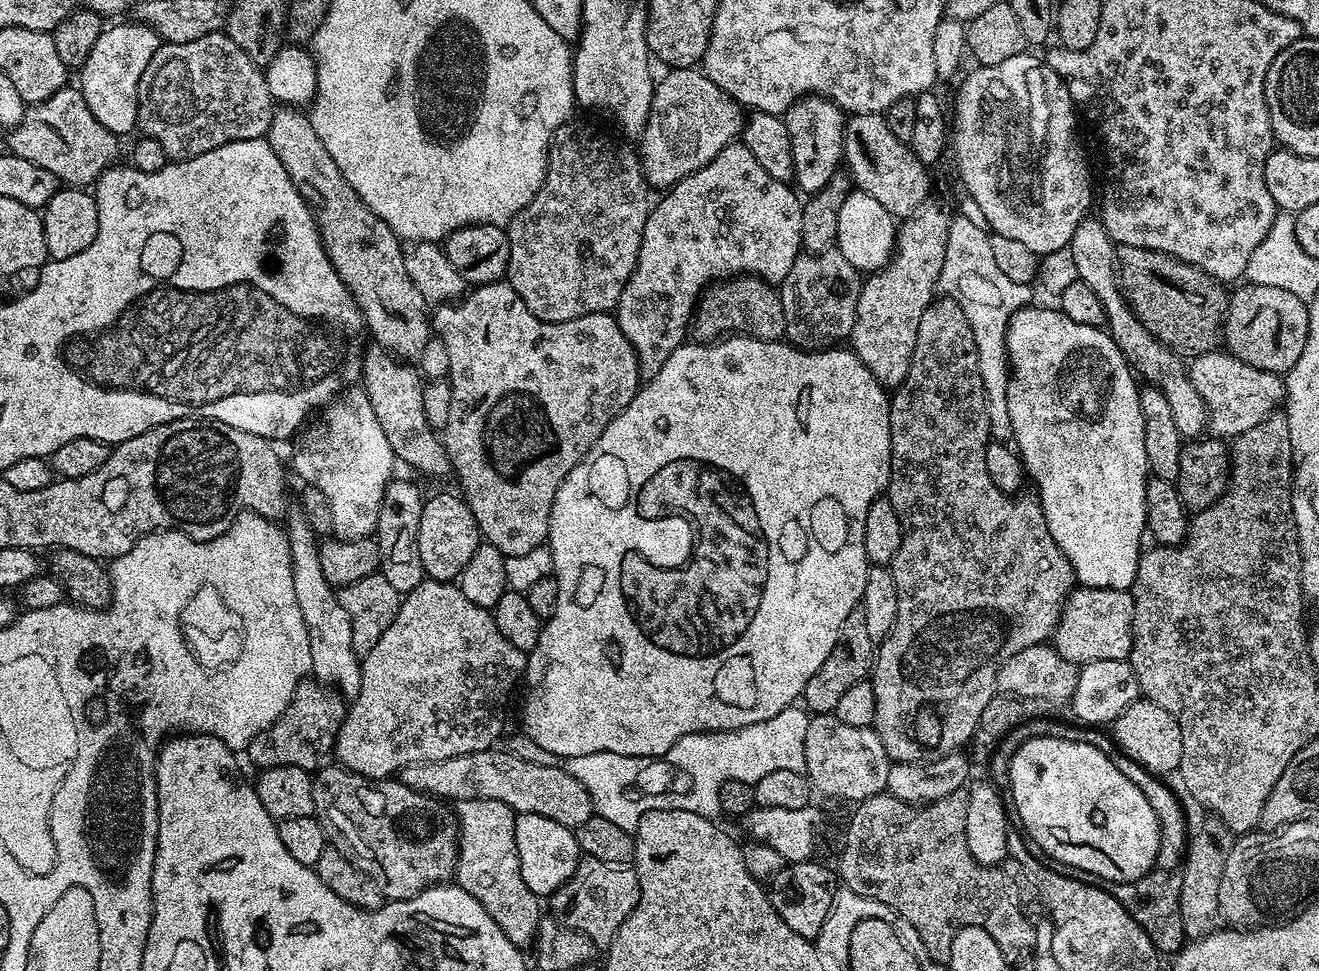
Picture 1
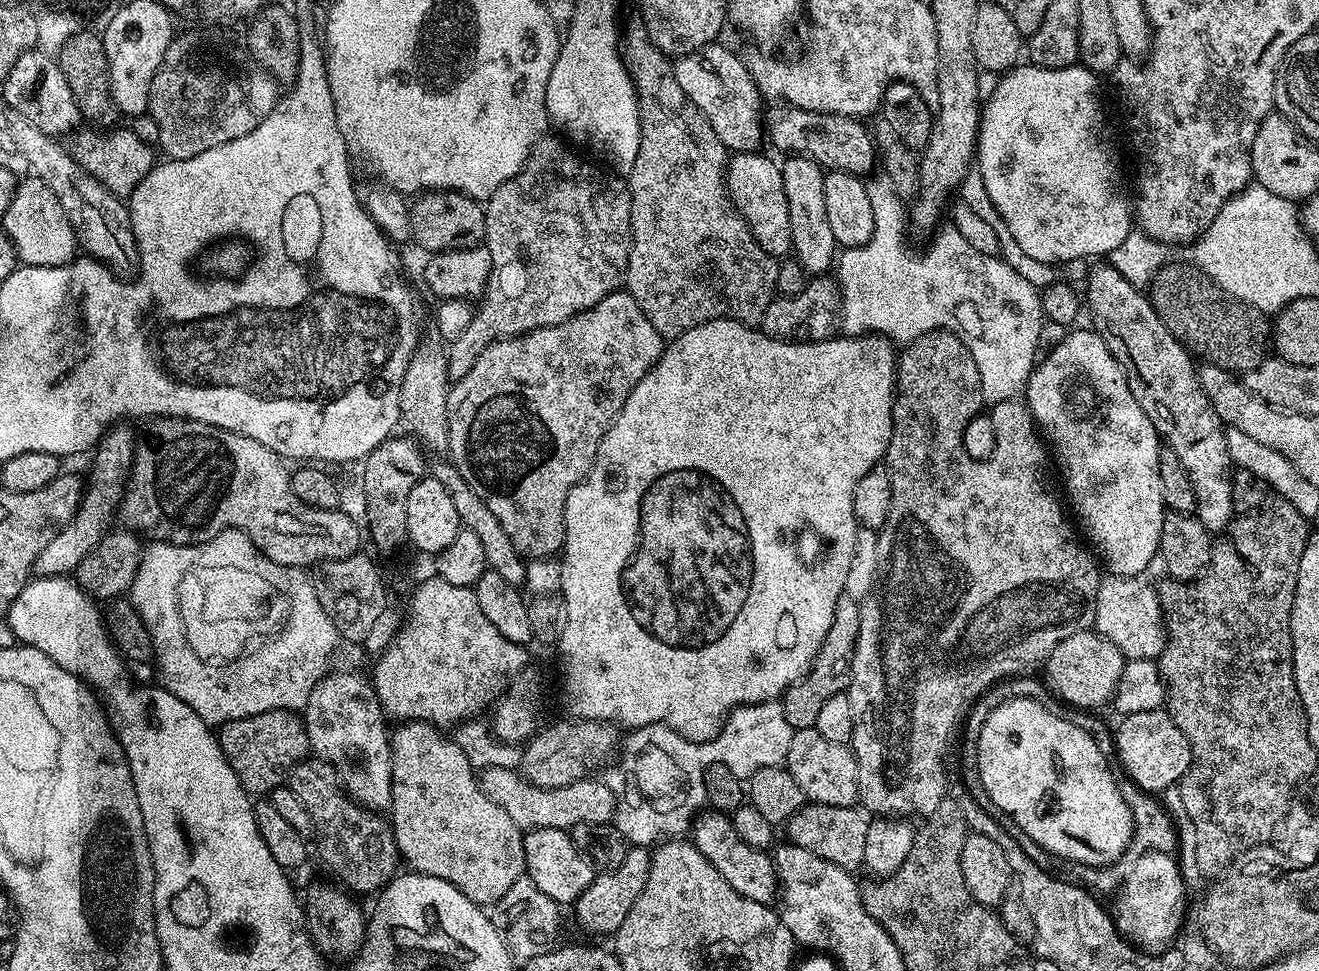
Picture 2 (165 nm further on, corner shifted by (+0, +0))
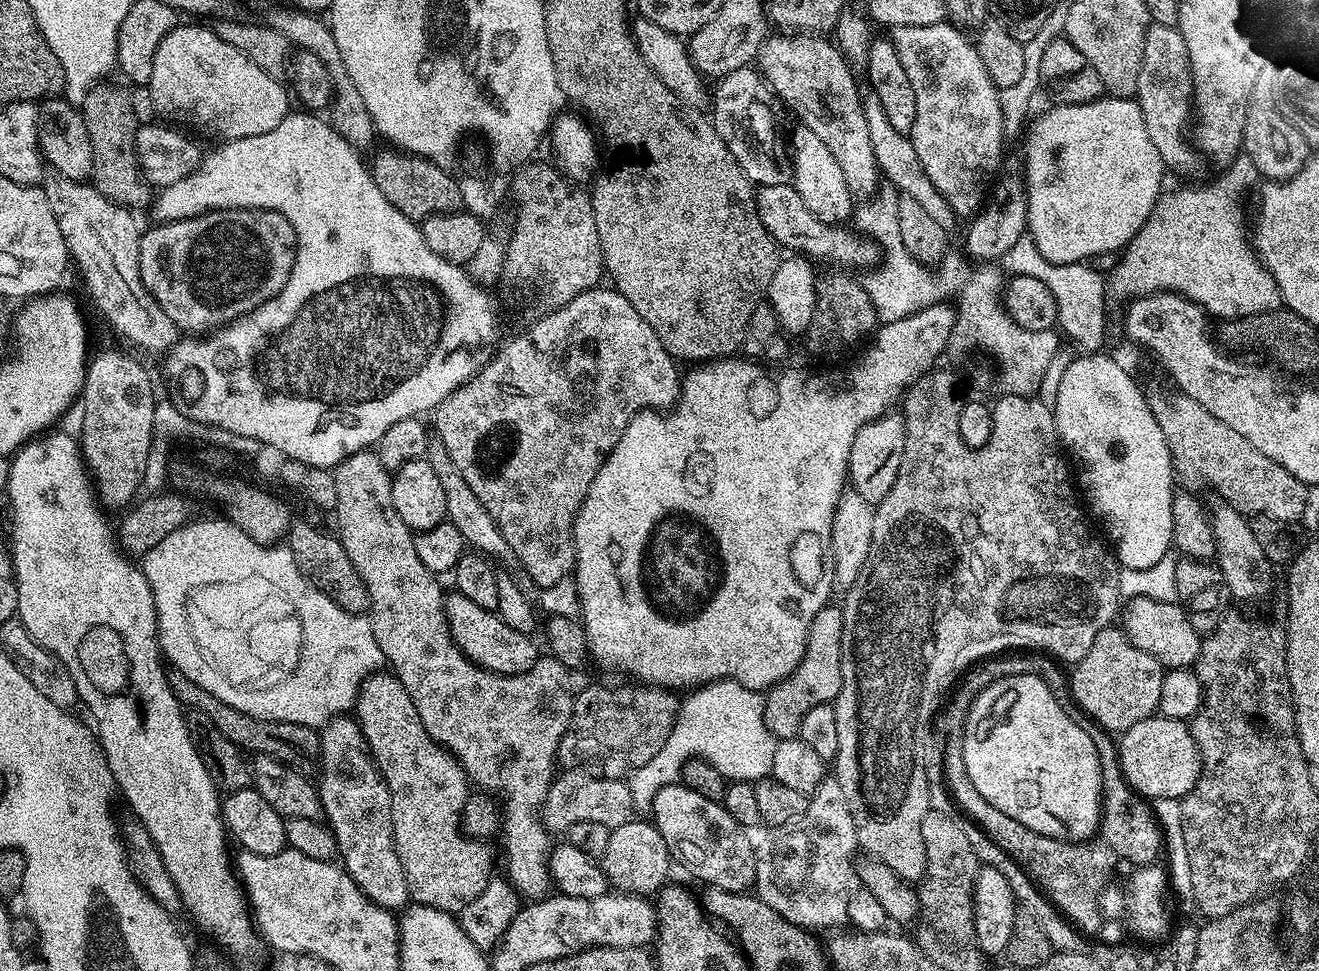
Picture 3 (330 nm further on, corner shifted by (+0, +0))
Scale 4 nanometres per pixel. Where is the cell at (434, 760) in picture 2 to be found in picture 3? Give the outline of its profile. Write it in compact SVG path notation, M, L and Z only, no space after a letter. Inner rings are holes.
M391 671L373 672L361 684L354 719L360 723L368 751L388 786L394 842L406 874L409 897L416 904L458 914L494 878L489 845L465 836L460 827L460 815L470 795L468 775L448 749L435 744L426 734L410 694Z

